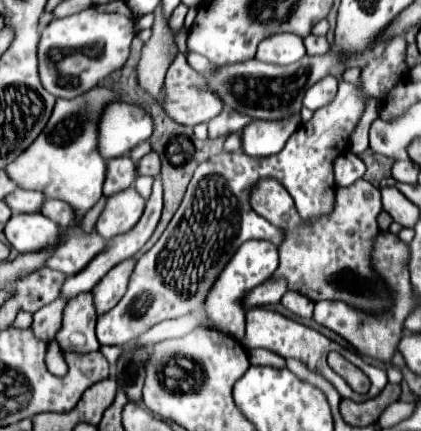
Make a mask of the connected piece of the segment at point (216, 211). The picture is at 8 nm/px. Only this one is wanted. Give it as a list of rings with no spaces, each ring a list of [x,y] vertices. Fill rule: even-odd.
[[[339,81],[335,99],[317,109],[309,123],[303,123],[281,149],[279,155],[249,159],[241,153],[225,153],[201,163],[187,187],[183,203],[159,241],[137,261],[129,289],[123,299],[97,319],[97,339],[101,345],[127,345],[159,321],[175,319],[205,309],[205,299],[231,261],[235,251],[251,239],[268,240],[280,246],[284,231],[249,207],[249,187],[261,177],[275,177],[295,201],[303,223],[317,221],[333,209],[335,183],[333,159],[349,147],[349,135],[363,113],[363,93],[351,83]]]

